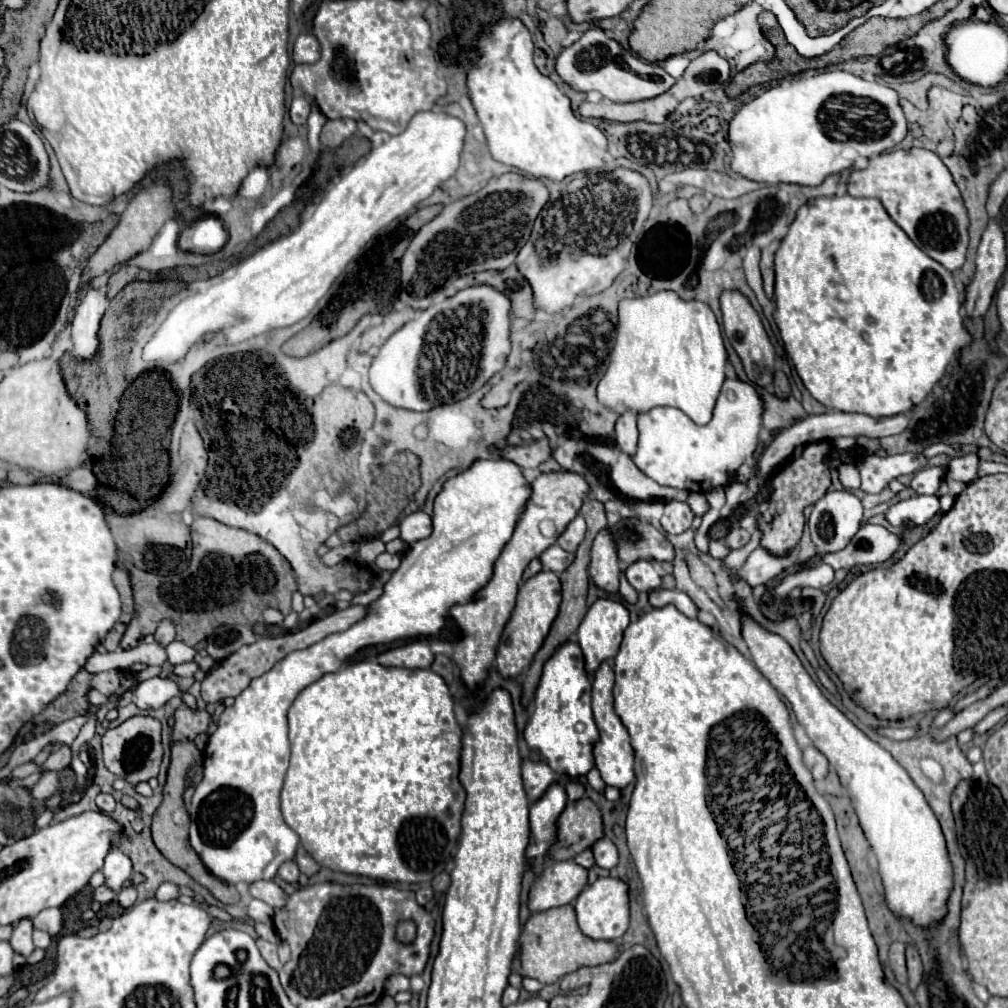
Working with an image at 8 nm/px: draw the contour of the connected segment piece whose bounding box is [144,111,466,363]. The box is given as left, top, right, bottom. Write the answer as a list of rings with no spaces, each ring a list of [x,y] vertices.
[[[416,113],[404,133],[394,135],[388,143],[372,149],[364,159],[360,159],[350,169],[350,173],[346,173],[340,179],[340,183],[324,195],[316,211],[300,223],[300,229],[264,245],[252,257],[244,259],[238,265],[234,277],[224,279],[180,301],[166,317],[162,327],[156,331],[156,335],[146,343],[144,359],[174,363],[182,359],[188,353],[188,349],[208,331],[222,331],[228,337],[228,343],[240,343],[244,339],[250,339],[252,335],[260,335],[276,327],[288,327],[306,317],[322,299],[322,295],[330,289],[330,283],[334,283],[334,279],[360,253],[360,249],[372,239],[372,235],[376,235],[382,227],[386,227],[400,215],[408,213],[420,201],[428,199],[436,187],[440,187],[456,173],[466,135],[464,131],[464,123],[448,113]]]

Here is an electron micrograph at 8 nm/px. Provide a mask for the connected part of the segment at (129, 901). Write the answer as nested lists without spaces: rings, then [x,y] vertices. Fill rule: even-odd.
[[[130,885],[130,887],[126,887],[126,889],[120,891],[120,895],[118,895],[118,903],[120,903],[124,909],[132,907],[134,901],[136,901],[136,887],[134,887],[134,885]]]

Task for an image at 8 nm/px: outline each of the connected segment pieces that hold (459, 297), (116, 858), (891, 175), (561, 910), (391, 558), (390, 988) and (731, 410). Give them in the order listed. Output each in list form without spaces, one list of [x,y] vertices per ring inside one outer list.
[[[476,285],[458,291],[422,311],[418,319],[408,321],[400,327],[374,355],[370,367],[372,389],[390,405],[412,411],[428,411],[436,405],[456,403],[470,393],[478,391],[494,373],[502,371],[510,353],[510,299],[490,285]]]
[[[114,845],[114,847],[110,847],[110,851],[104,859],[102,873],[106,877],[106,885],[120,891],[122,883],[128,881],[130,875],[132,875],[132,861],[120,847]]]
[[[928,149],[890,151],[870,161],[864,171],[852,171],[848,181],[852,197],[876,197],[904,233],[948,271],[964,265],[968,249],[968,211],[964,199],[942,159]]]
[[[572,905],[554,907],[542,913],[534,913],[520,935],[520,975],[538,979],[544,985],[560,981],[564,975],[590,965],[604,965],[620,955],[622,947],[614,941],[594,941],[586,937],[578,923]]]
[[[382,553],[376,557],[374,561],[378,565],[380,571],[394,571],[400,565],[400,557],[398,555],[390,555],[390,553]]]
[[[390,975],[390,977],[386,979],[384,991],[386,991],[388,995],[396,995],[398,991],[408,991],[408,987],[410,987],[410,981],[408,981],[406,975]]]
[[[728,377],[716,401],[712,421],[696,425],[676,407],[654,407],[638,413],[638,445],[632,455],[634,465],[660,485],[686,489],[690,493],[708,493],[714,487],[730,485],[734,475],[758,447],[764,399],[754,385]]]

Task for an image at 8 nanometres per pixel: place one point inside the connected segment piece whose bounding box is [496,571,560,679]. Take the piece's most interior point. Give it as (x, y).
(538, 600)

